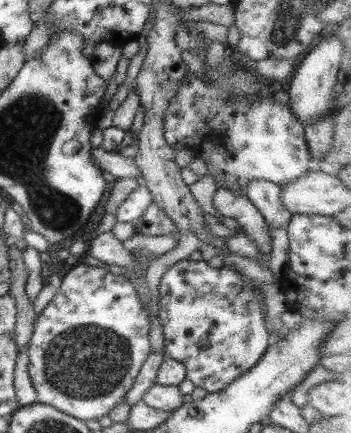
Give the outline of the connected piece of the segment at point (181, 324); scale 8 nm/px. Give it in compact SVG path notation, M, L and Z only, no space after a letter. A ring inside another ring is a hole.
M181 258L164 272L159 282L157 317L163 328L164 356L181 362L185 368L186 380L190 380L194 387L203 388L207 393L222 390L228 383L234 382L260 361L268 349L269 332L265 326L262 303L243 280L244 276L234 267L212 268L202 259L192 261Z

